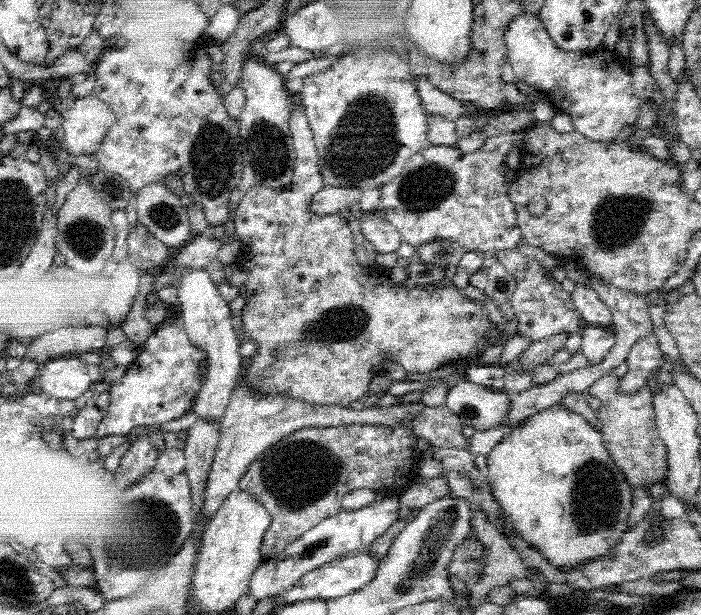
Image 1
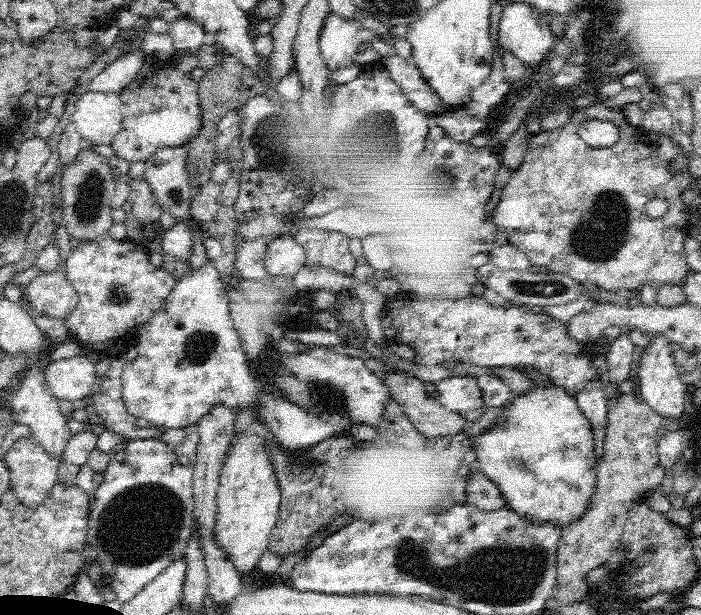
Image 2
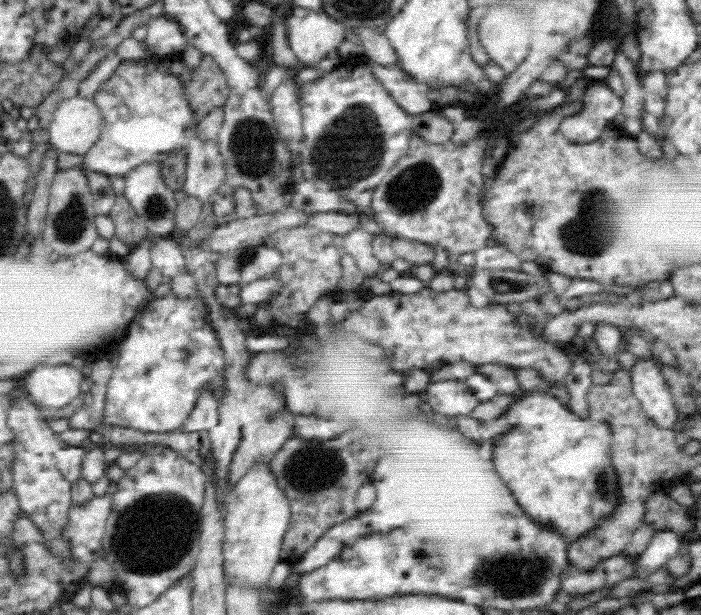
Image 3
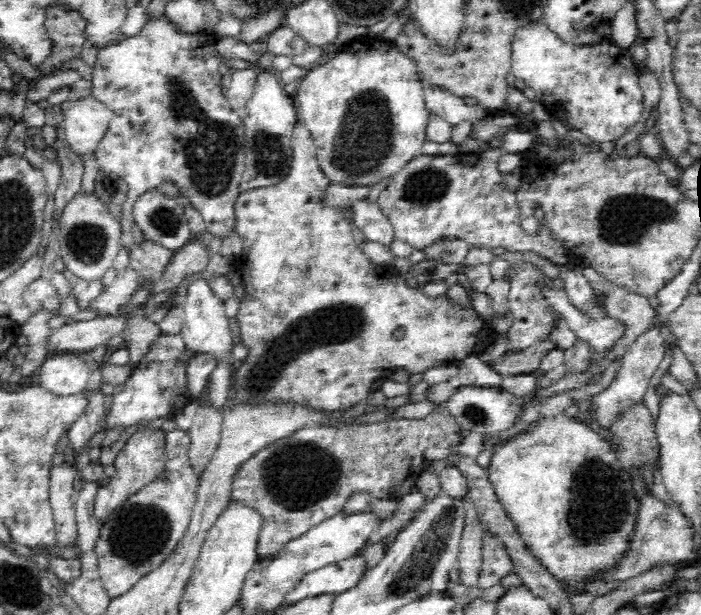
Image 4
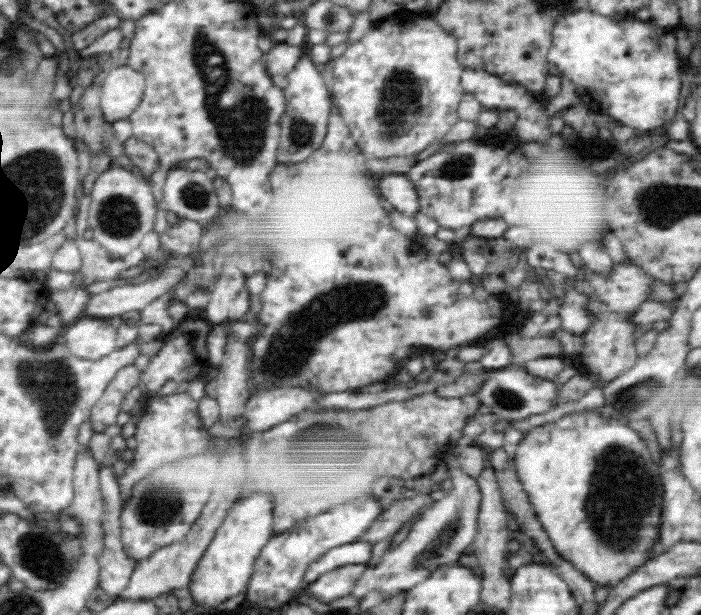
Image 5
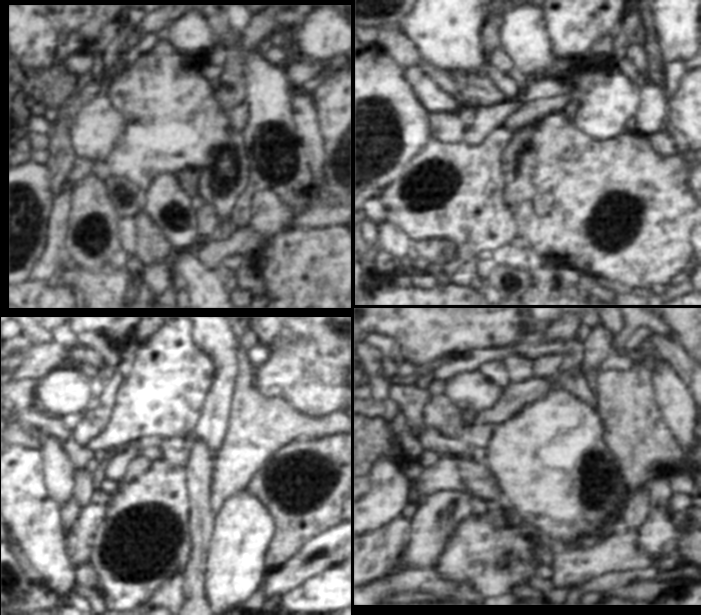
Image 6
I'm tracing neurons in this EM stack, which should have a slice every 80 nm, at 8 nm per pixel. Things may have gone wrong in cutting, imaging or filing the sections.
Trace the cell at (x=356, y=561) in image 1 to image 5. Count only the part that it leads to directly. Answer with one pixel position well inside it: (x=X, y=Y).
(x=359, y=553)

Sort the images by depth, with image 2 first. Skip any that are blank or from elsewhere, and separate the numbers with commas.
2, 3, 6, 1, 4, 5

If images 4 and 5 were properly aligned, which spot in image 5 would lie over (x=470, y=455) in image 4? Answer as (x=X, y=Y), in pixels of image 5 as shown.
(x=494, y=436)

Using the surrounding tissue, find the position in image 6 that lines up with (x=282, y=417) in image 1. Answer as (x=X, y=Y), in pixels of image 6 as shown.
(x=282, y=426)

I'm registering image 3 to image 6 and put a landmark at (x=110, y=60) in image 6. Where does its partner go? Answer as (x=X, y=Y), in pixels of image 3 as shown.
(x=89, y=56)

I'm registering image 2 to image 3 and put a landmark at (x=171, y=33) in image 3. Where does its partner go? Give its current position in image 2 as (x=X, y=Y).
(x=194, y=26)

